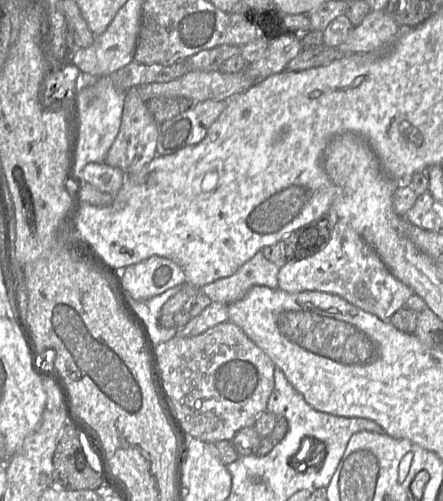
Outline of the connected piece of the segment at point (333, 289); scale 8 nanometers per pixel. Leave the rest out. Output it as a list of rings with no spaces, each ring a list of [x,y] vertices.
[[[343,222],[330,225],[329,241],[315,255],[298,261],[283,262],[277,279],[277,289],[281,291],[286,293],[319,291],[335,294],[382,321],[388,321],[413,295],[412,290],[388,270],[362,237]]]

